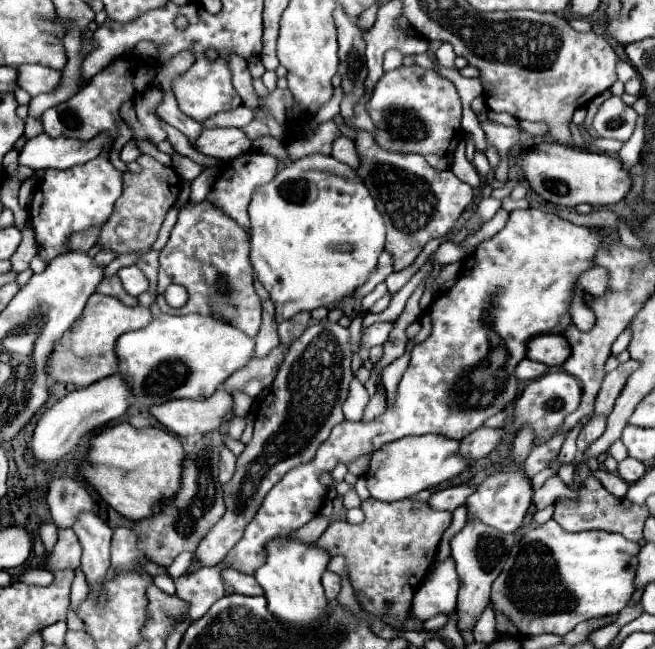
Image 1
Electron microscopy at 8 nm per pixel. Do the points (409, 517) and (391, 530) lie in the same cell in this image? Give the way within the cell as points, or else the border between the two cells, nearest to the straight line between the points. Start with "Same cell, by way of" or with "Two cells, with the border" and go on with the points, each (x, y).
Same cell, by way of (403, 529)

